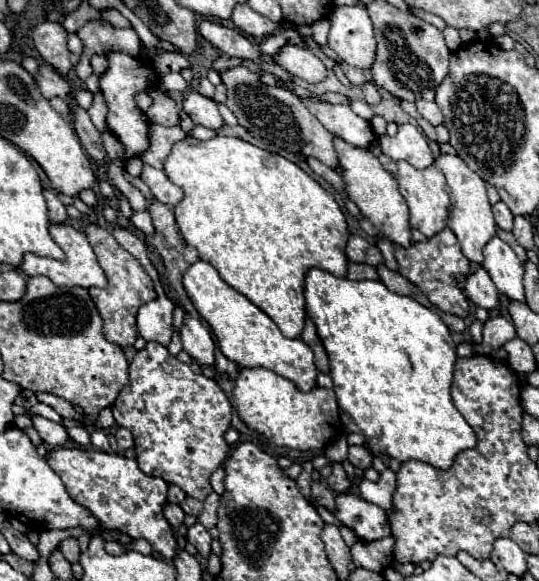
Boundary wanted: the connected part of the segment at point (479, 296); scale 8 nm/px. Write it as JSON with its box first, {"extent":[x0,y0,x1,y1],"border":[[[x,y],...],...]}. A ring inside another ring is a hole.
{"extent":[464,268,500,312],"border":[[[478,268],[464,286],[466,296],[480,308],[486,308],[488,312],[492,312],[498,304],[500,304],[500,296],[498,290],[494,288],[494,282],[490,280],[488,272],[484,268]]]}

